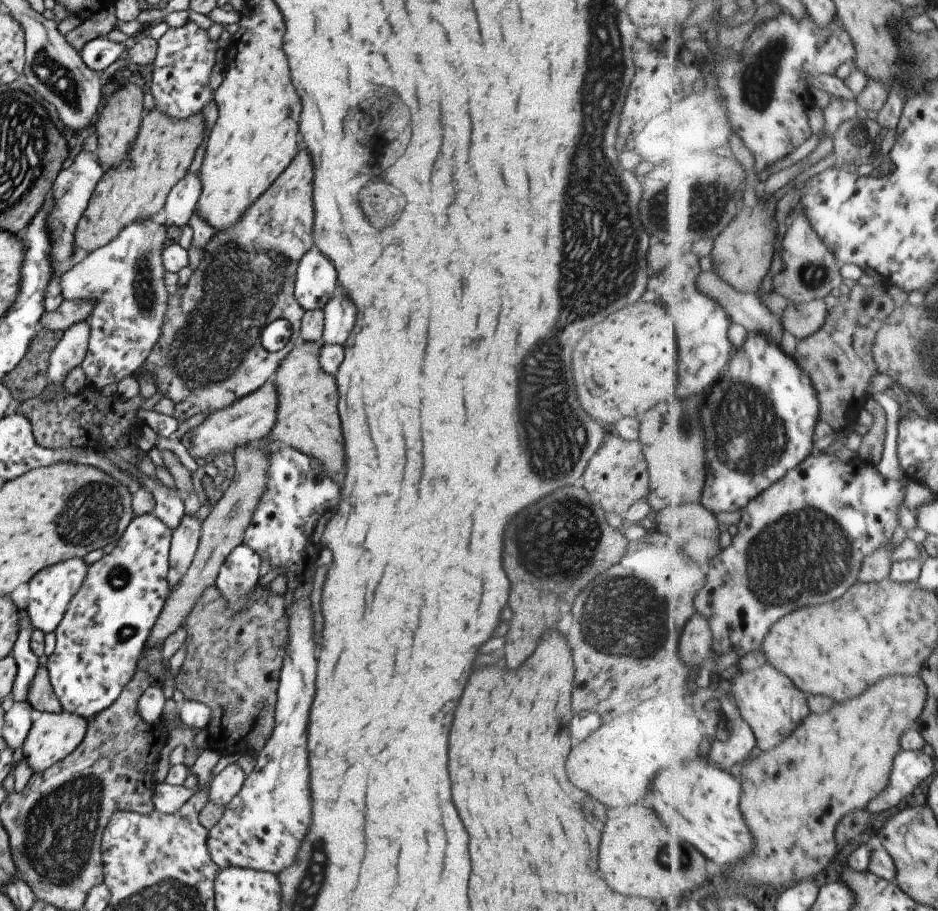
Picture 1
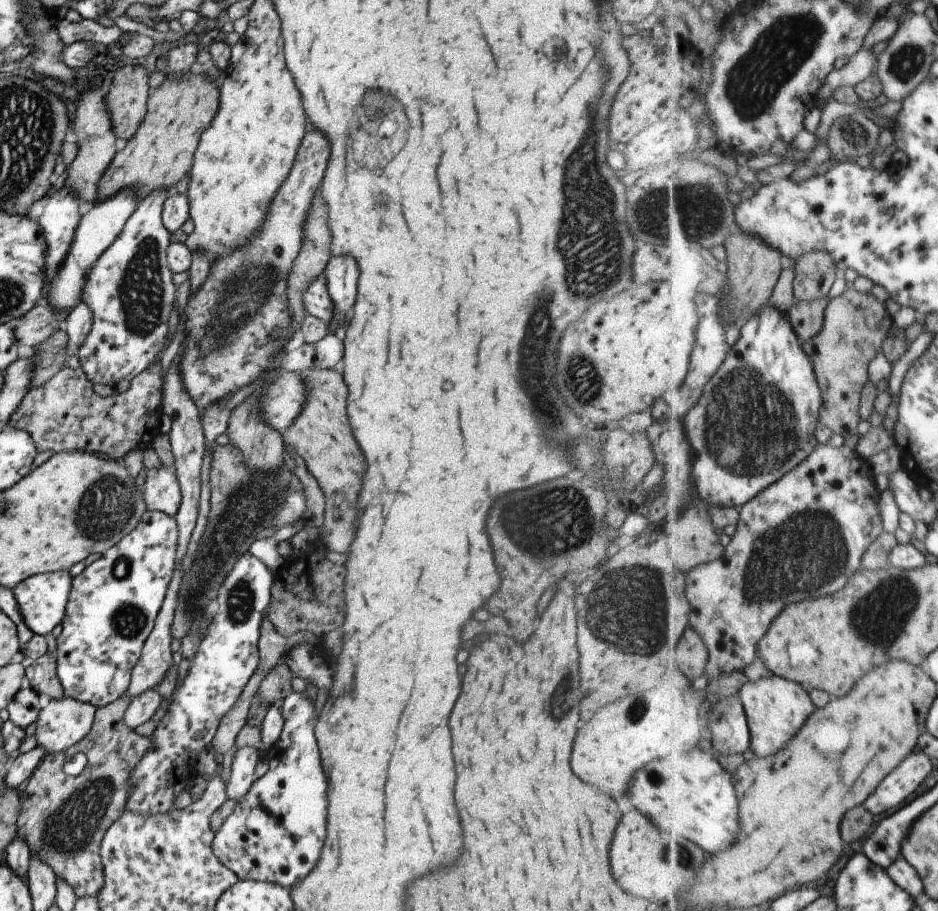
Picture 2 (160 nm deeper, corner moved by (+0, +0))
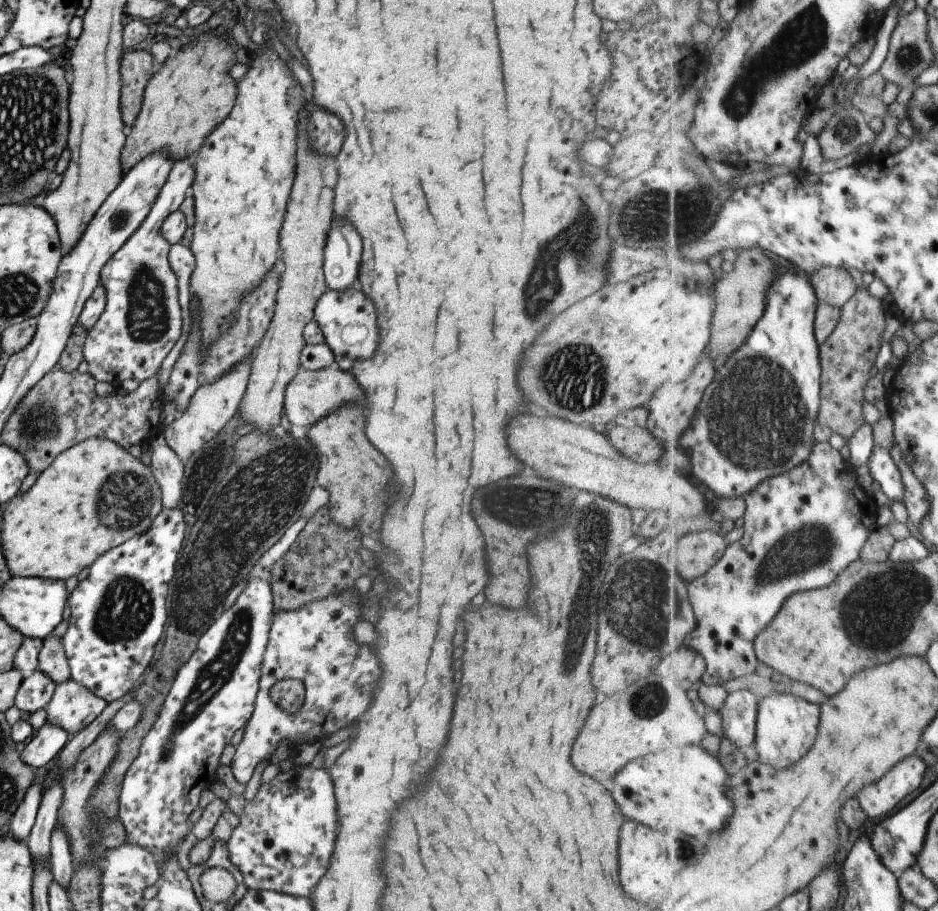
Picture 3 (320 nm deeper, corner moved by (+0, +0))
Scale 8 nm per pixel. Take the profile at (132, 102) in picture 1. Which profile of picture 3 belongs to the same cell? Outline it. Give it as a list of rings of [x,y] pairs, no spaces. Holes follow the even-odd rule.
[[[128,50],[121,58],[122,88],[120,95],[120,108],[126,124],[134,124],[144,88],[153,75],[154,57],[149,50]]]

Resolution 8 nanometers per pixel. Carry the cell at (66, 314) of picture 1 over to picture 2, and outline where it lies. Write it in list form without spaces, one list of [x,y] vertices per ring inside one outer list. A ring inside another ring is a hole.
[[[45,302],[32,307],[23,317],[12,323],[16,342],[20,346],[36,348],[55,330],[63,327],[68,313],[58,313]]]

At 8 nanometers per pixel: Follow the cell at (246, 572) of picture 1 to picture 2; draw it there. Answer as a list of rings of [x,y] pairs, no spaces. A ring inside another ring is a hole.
[[[246,553],[239,557],[237,564],[233,565],[231,573],[220,585],[216,597],[217,611],[191,660],[188,674],[173,690],[167,712],[151,736],[151,747],[129,774],[126,812],[137,815],[166,815],[170,811],[178,809],[175,808],[175,798],[183,792],[188,792],[192,787],[194,779],[198,776],[195,770],[196,756],[211,745],[224,716],[235,707],[240,695],[243,694],[244,687],[247,686],[251,676],[259,667],[260,627],[271,604],[272,576],[268,566],[265,566],[262,560]]]

